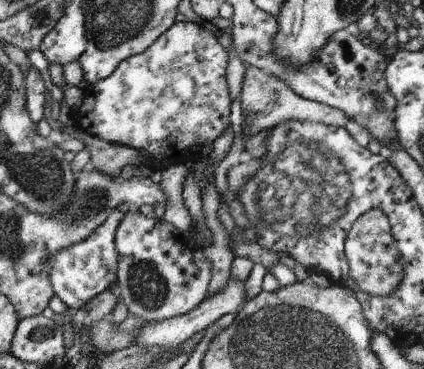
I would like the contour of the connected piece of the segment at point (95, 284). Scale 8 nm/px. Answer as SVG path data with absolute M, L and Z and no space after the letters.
M114 209L106 220L83 241L59 250L49 259L49 281L53 294L70 309L76 311L93 296L117 282L117 254L115 230L125 214Z

